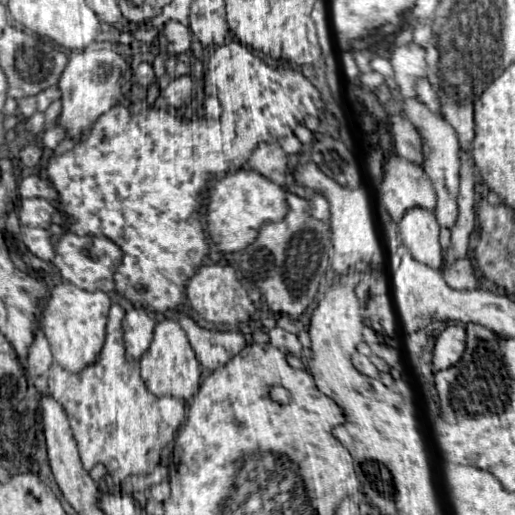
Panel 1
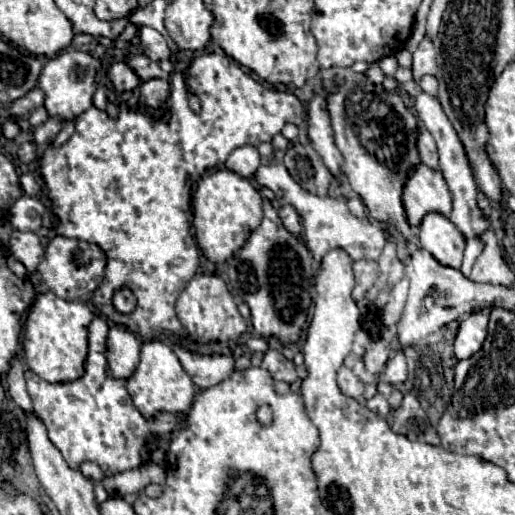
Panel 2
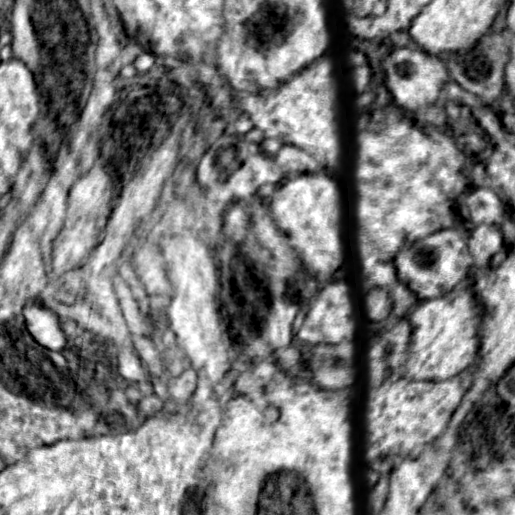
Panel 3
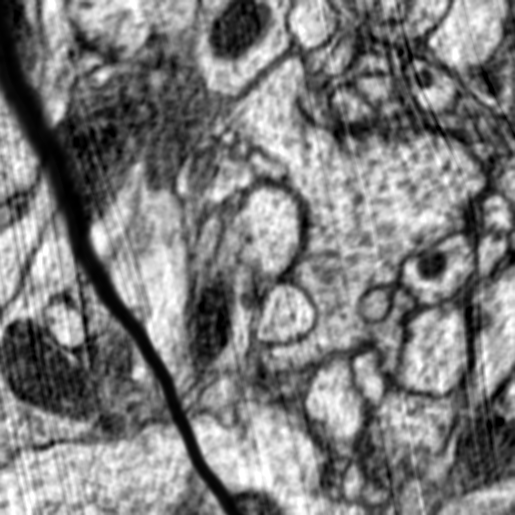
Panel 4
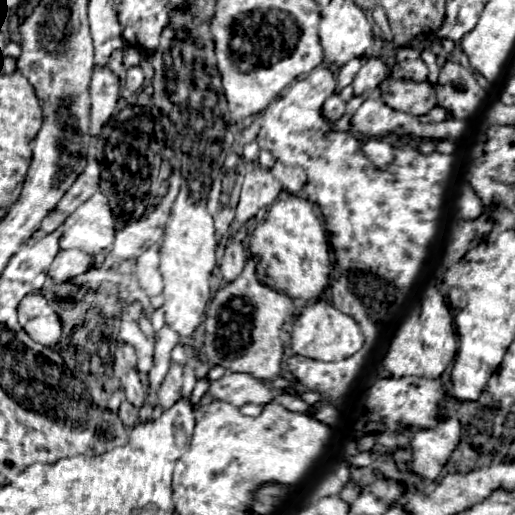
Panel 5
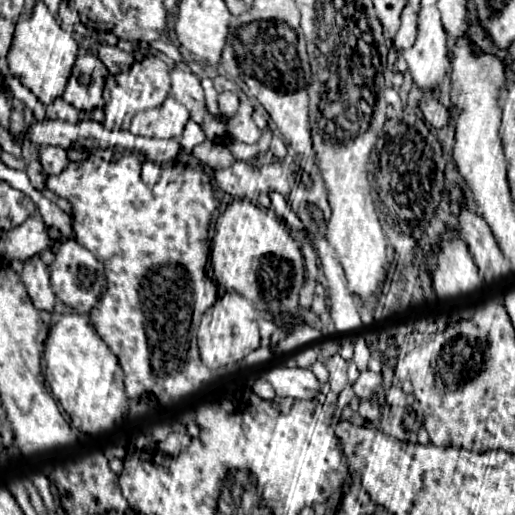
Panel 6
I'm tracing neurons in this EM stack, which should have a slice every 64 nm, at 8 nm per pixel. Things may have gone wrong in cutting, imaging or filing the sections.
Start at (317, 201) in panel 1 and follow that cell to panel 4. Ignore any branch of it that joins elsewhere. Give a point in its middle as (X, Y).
(210, 233)

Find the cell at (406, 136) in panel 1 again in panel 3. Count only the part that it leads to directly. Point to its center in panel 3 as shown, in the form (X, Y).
(88, 159)

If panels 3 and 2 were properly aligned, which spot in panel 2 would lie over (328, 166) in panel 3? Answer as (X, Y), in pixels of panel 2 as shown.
(213, 164)

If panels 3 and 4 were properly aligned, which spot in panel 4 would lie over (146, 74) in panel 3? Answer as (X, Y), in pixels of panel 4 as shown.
(108, 85)

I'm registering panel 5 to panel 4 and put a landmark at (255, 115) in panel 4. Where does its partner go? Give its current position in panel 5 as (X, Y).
(276, 127)

